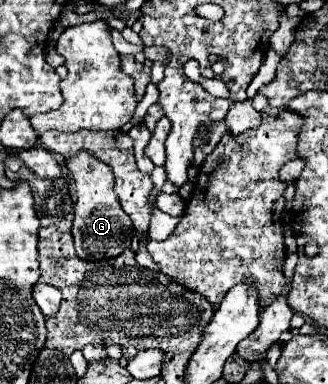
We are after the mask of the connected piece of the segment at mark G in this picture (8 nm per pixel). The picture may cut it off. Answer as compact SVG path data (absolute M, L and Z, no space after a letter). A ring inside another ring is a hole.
M76 153L74 157L66 157L66 169L72 175L76 187L76 203L74 203L74 245L76 253L84 261L100 261L106 257L118 257L132 243L132 221L126 217L120 207L118 197L114 195L114 177L112 169L104 165L104 161L94 159L92 153Z

